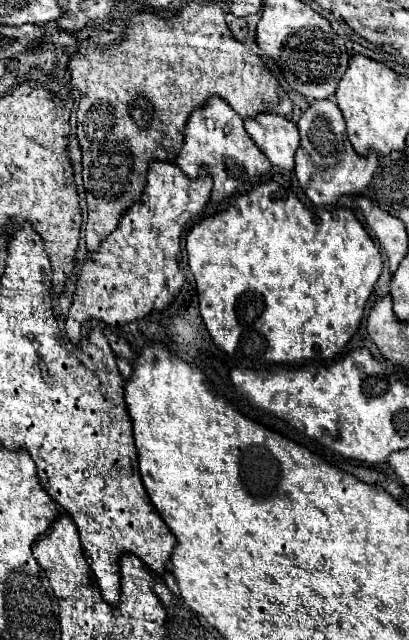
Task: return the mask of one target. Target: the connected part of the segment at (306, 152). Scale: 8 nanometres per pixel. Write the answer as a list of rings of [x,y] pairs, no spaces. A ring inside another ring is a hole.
[[[314,100],[298,120],[300,148],[296,150],[294,172],[306,196],[316,206],[328,206],[344,194],[362,194],[378,168],[376,154],[358,156],[346,138],[346,124],[340,108],[332,100]]]

